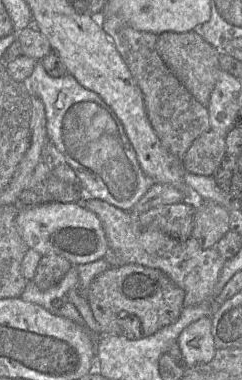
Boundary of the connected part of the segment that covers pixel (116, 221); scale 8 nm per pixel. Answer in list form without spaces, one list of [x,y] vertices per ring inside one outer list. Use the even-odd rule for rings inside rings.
[[[84,196],[82,204],[98,216],[109,250],[125,265],[137,264],[162,271],[184,291],[184,308],[210,299],[225,263],[215,247],[203,249],[192,237],[180,241],[158,230],[148,230],[140,225],[138,216],[99,199]]]

